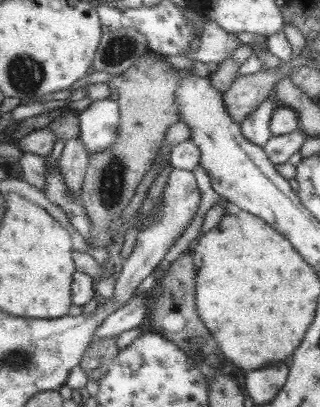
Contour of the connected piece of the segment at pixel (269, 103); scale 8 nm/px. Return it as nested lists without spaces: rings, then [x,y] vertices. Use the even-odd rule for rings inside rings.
[[[273,95],[267,97],[266,101],[240,124],[245,139],[259,147],[263,147],[269,141],[272,136],[270,130],[271,115],[277,106],[277,101]]]

